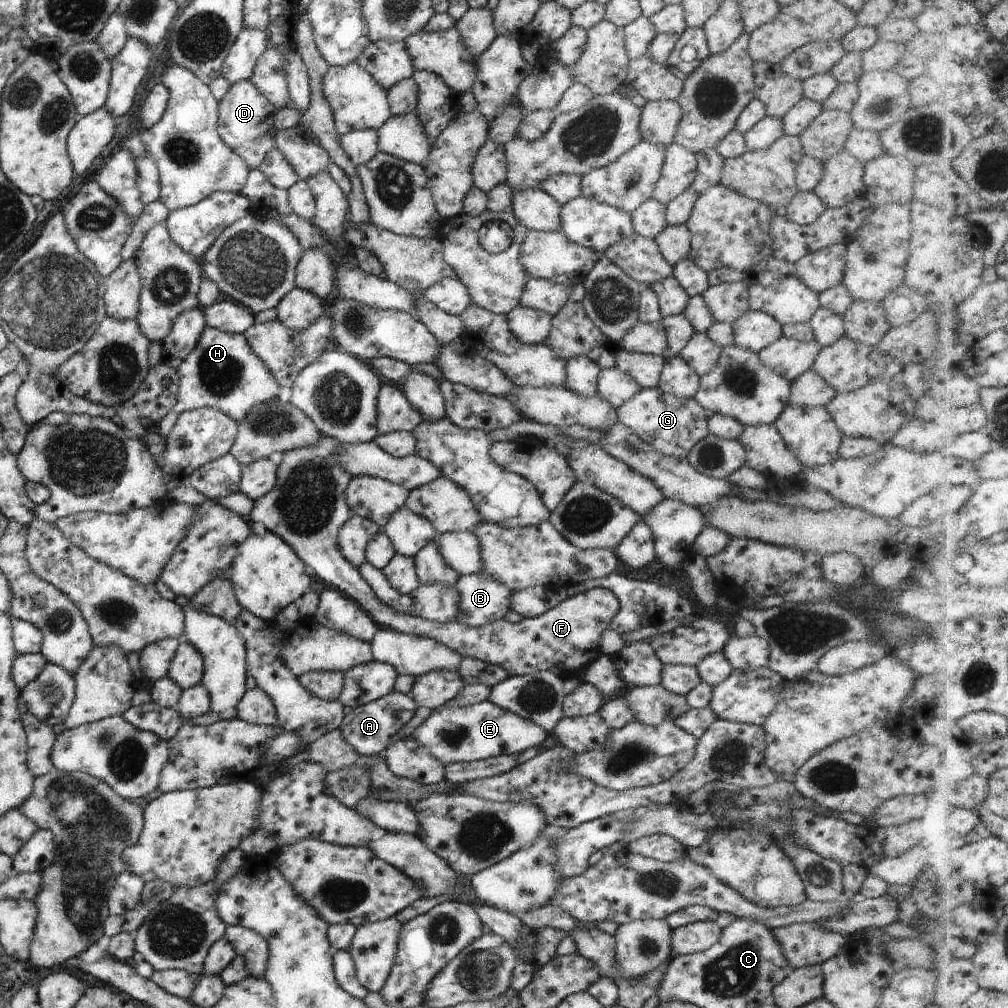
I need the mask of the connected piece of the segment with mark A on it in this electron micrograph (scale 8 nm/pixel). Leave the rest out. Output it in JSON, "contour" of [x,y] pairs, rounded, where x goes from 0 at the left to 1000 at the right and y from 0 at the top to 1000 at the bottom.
{"contour":[[[389,685],[378,692],[343,704],[335,723],[340,734],[343,734],[354,748],[376,749],[386,738],[386,734],[396,726],[396,722],[410,710],[412,702],[414,699],[406,689]]]}

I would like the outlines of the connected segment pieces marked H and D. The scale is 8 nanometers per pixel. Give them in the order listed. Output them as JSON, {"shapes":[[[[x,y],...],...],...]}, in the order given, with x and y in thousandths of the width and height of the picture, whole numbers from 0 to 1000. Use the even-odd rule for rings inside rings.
{"shapes":[[[[209,324],[201,325],[193,345],[180,358],[175,368],[175,398],[172,405],[158,418],[156,431],[160,435],[168,431],[177,411],[181,409],[205,404],[216,407],[238,420],[248,405],[267,400],[276,395],[277,391],[278,383],[237,330],[224,330]]],[[[247,79],[230,83],[216,101],[215,133],[246,168],[255,168],[263,153],[272,147],[272,135],[276,132],[271,126],[271,113],[274,109]]]]}

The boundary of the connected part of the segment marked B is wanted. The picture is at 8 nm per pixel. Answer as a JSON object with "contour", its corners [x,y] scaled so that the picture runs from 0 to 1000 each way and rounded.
{"contour":[[[479,567],[457,570],[450,582],[455,592],[451,616],[459,621],[476,622],[505,606],[507,586]]]}

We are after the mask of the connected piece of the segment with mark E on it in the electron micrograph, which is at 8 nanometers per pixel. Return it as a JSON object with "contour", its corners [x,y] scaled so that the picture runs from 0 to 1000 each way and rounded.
{"contour":[[[479,695],[478,697],[462,701],[434,701],[428,705],[427,710],[424,711],[420,718],[405,731],[412,734],[430,752],[442,759],[467,756],[493,749],[514,749],[522,742],[535,740],[544,729],[538,722],[535,722],[535,720],[527,715],[521,714],[511,707],[503,706],[497,701],[487,698],[485,695]]]}

